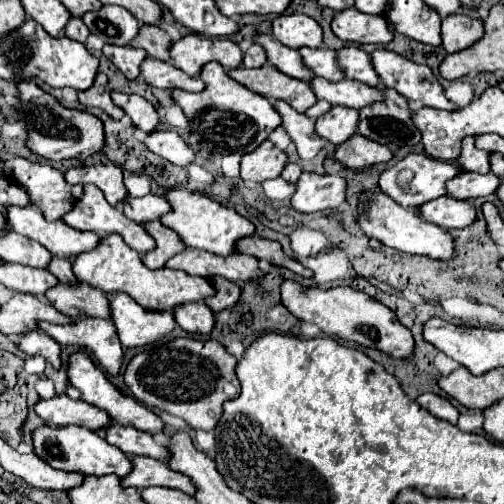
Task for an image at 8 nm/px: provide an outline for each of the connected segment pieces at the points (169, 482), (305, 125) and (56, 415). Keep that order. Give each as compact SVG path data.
M133 456L133 472L121 480L125 486L137 486L137 488L149 488L149 486L165 486L165 488L175 488L181 490L189 496L195 496L197 488L193 480L181 472L175 472L169 468L167 462L153 460L153 458L143 458L143 456Z
M275 100L273 108L279 112L283 128L287 130L287 134L291 136L291 140L297 146L297 152L303 160L311 160L317 156L317 152L325 146L325 142L313 132L313 120L309 120L307 116L295 112L287 102L283 100Z
M57 394L51 400L39 400L35 404L35 412L51 426L61 428L61 426L81 426L89 428L93 432L105 430L113 424L107 412L93 408L87 402L77 402L71 400L67 394Z

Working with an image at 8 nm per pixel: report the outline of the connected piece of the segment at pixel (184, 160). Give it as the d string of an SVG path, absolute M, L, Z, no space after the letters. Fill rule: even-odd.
M155 128L149 132L143 140L143 144L155 152L157 156L177 164L177 166L187 166L193 162L193 150L181 140L181 136L173 130L167 128Z

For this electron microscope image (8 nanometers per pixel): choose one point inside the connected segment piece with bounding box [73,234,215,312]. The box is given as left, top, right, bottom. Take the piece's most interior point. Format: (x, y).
(114, 267)

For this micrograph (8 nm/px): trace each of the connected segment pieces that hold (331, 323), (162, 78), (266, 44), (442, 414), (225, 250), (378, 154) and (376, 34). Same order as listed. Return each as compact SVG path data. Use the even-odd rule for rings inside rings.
M287 280L281 286L281 302L295 318L317 324L329 336L361 344L363 348L377 348L383 354L405 362L413 358L413 336L409 328L405 328L389 308L385 308L381 302L373 300L371 296L365 296L363 292L357 292L347 286L331 290L303 288L297 282Z
M145 58L141 62L139 70L141 70L141 78L149 86L157 86L157 88L165 88L165 90L183 88L187 92L201 92L201 88L205 88L205 84L201 84L199 78L187 76L173 64L157 60L157 58Z
M257 32L253 36L253 42L257 42L259 46L263 46L265 54L267 54L267 62L273 64L275 68L279 68L283 74L289 74L289 76L299 78L299 80L305 80L305 82L309 82L313 78L313 72L309 72L303 66L299 52L297 50L291 50L291 48L285 48L271 34Z
M421 394L417 398L417 404L423 406L427 412L431 412L435 418L441 418L441 420L447 420L449 424L457 424L457 408L447 400L447 398L441 398L437 394Z
M171 190L167 198L169 204L173 206L173 212L165 214L161 222L173 228L189 248L199 248L219 256L229 256L231 252L237 252L237 242L241 238L255 234L255 226L247 218L237 214L233 208L221 206L219 202L207 196L199 196L197 192L189 192L189 190Z
M355 132L349 140L335 146L333 158L339 160L347 168L365 168L371 164L389 162L393 158L393 152L387 146L373 142L361 136L359 132Z
M355 8L337 12L331 28L341 40L357 44L387 44L393 40L393 32L383 16L363 14Z

